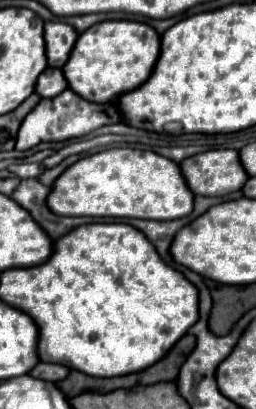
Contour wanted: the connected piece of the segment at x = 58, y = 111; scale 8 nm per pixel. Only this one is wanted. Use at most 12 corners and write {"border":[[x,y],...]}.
{"border":[[70,90],[40,100],[16,150],[64,142],[120,122],[118,112]]}

